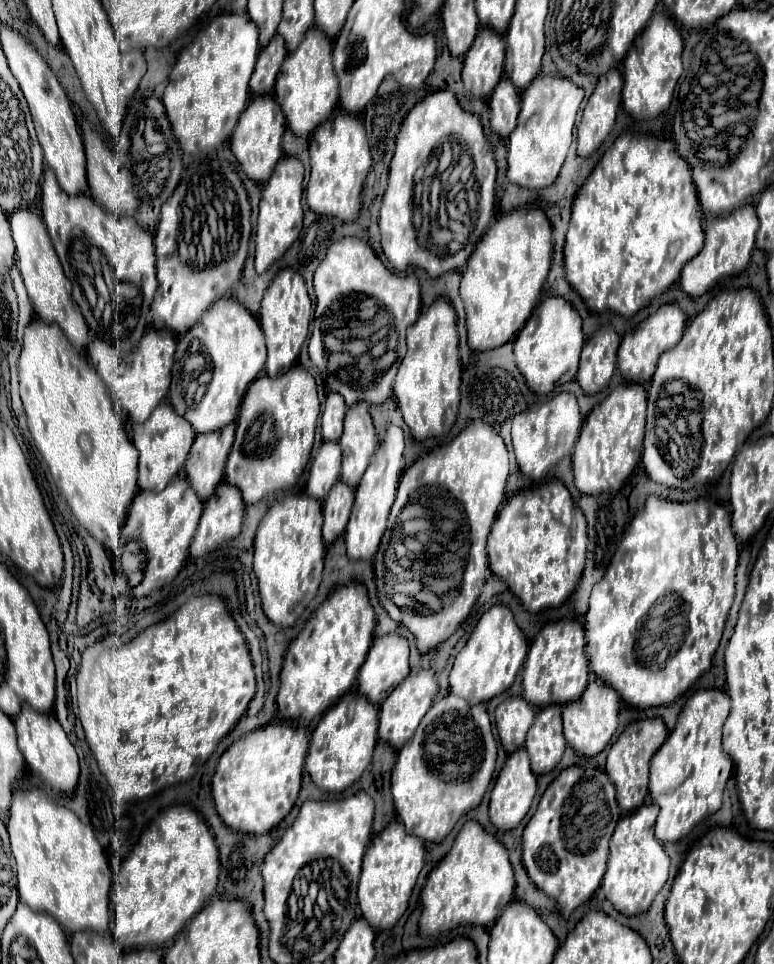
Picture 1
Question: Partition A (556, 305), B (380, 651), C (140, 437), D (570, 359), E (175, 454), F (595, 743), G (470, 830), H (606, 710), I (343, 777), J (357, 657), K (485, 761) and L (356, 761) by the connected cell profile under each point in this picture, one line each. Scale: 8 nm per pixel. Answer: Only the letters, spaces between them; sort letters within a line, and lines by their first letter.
A D
B
C E
F H
G
I L
J
K

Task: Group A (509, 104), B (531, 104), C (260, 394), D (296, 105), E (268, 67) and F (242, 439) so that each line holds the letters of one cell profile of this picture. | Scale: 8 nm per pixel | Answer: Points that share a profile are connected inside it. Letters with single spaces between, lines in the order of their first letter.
A
B
C F
D
E

